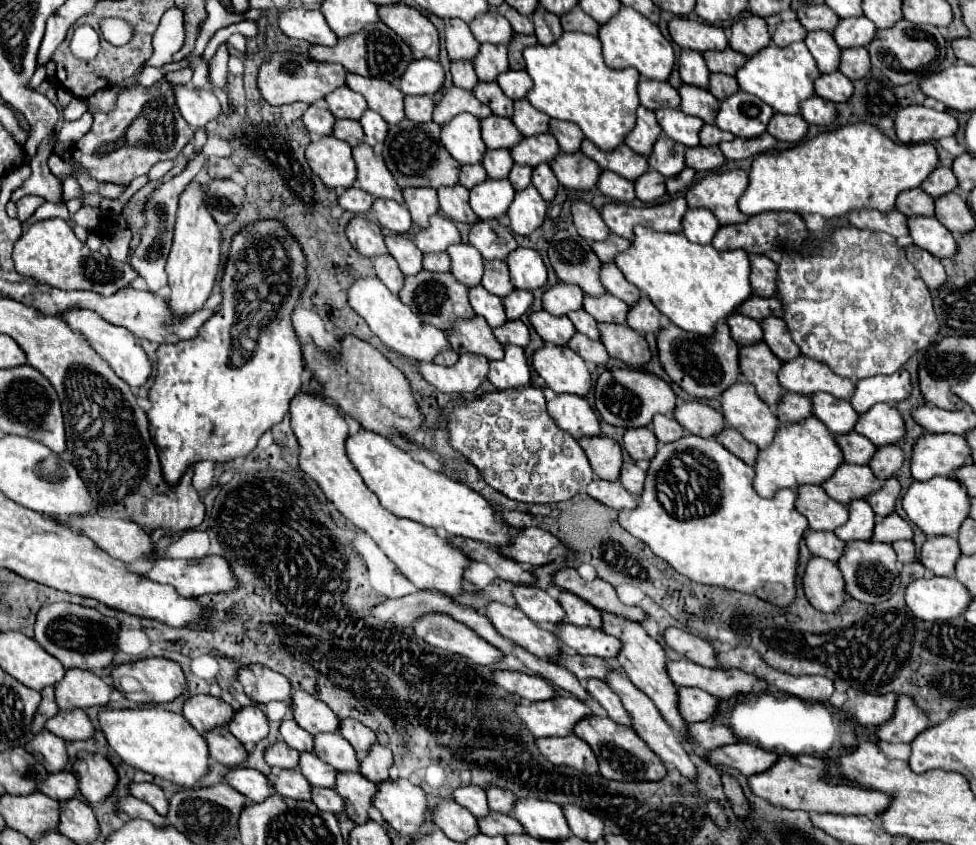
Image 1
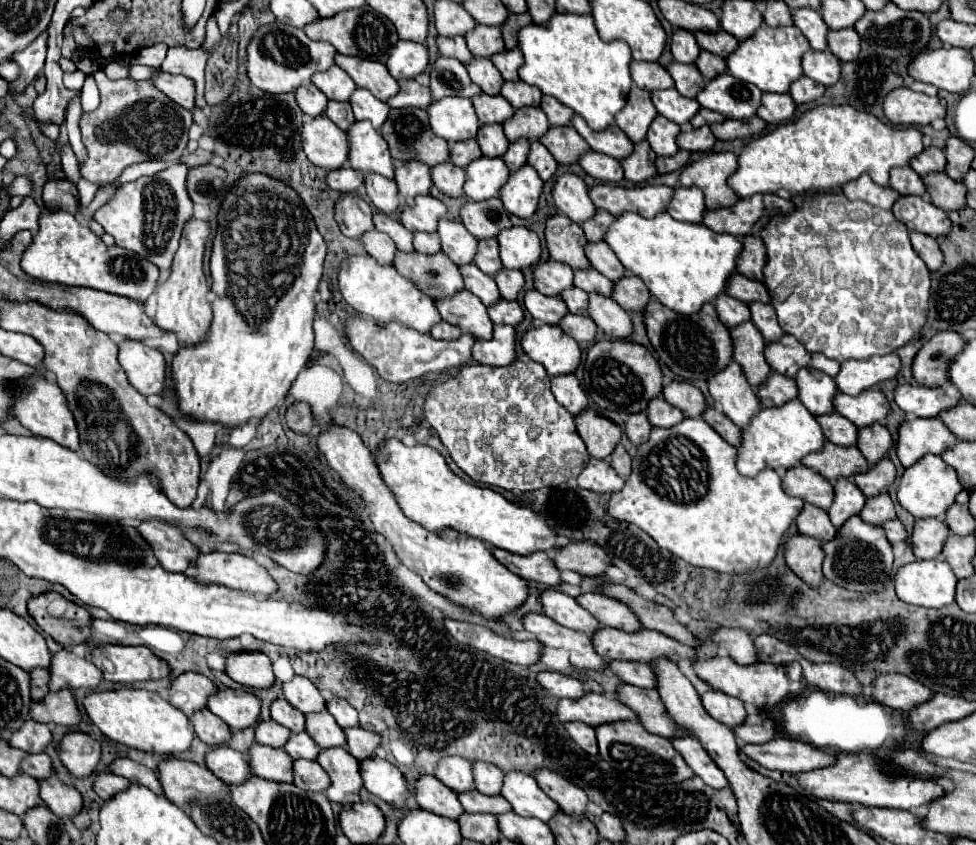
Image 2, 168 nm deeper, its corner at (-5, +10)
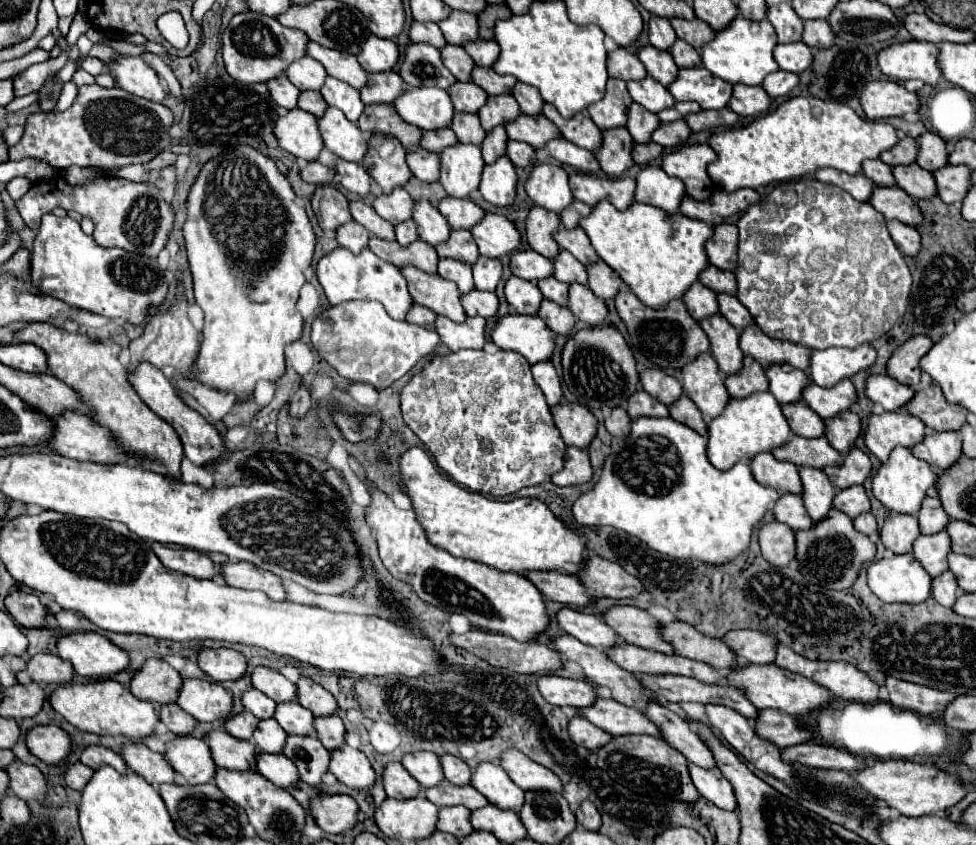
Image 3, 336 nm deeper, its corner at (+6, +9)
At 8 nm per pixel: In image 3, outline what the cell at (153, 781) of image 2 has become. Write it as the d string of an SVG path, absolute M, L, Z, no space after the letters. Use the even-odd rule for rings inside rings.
M89 745L83 753L81 753L81 763L89 765L91 769L99 769L101 763L105 765L111 765L113 769L117 769L119 773L127 773L127 763L123 761L123 757L111 749L105 749L101 745Z

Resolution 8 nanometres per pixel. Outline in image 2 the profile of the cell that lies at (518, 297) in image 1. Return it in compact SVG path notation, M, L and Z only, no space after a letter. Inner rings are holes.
M500 268L498 274L492 276L498 284L498 290L500 290L500 296L504 300L516 300L518 292L522 290L524 286L524 276L520 270L508 270L508 268Z

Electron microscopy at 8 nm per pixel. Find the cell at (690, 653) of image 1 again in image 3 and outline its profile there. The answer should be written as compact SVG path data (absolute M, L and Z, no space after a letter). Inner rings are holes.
M727 631L723 637L723 643L737 655L739 661L753 663L753 665L763 665L763 663L773 663L775 659L775 637L759 631Z

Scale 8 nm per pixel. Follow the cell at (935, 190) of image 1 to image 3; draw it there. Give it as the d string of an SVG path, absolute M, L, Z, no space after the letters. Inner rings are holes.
M901 137L899 145L895 145L895 149L889 149L887 153L883 153L881 161L885 161L891 167L911 165L911 163L917 161L917 153L919 153L917 141L911 139L911 137Z

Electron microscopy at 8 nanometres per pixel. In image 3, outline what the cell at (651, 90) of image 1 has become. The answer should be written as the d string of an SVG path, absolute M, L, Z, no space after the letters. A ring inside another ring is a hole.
M623 47L609 53L607 71L609 71L609 77L623 79L623 81L641 81L647 77L647 71L645 71L643 63L639 61L639 57L629 53Z

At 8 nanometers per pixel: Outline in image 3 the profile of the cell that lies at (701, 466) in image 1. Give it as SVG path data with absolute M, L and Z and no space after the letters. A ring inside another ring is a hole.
M635 419L627 439L613 439L603 473L595 487L573 505L579 525L609 525L639 537L651 549L675 559L697 559L707 565L725 565L737 559L751 543L753 529L761 525L765 513L773 509L779 493L759 485L751 467L737 463L729 471L719 471L707 459L707 439L675 419Z

